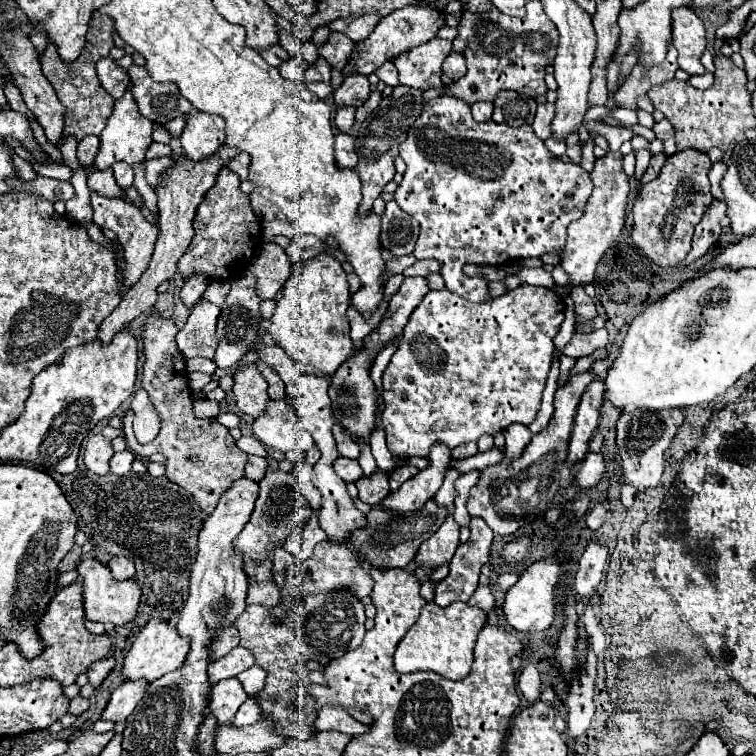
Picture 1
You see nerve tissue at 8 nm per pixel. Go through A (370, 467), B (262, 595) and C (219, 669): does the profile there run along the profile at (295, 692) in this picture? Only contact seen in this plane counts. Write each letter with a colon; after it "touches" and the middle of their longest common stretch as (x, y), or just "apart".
A: apart
B: touches (261, 604)
C: touches (249, 652)

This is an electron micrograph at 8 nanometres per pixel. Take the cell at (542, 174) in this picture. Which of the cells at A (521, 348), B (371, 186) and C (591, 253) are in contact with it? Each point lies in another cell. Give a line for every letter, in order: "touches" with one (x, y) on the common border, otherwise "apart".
A: touches (466, 298)
B: touches (408, 130)
C: touches (583, 210)

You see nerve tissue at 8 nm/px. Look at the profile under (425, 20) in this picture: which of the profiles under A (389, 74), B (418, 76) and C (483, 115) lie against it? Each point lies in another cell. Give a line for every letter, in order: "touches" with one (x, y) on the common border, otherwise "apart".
A: touches (381, 65)
B: touches (413, 47)
C: apart

